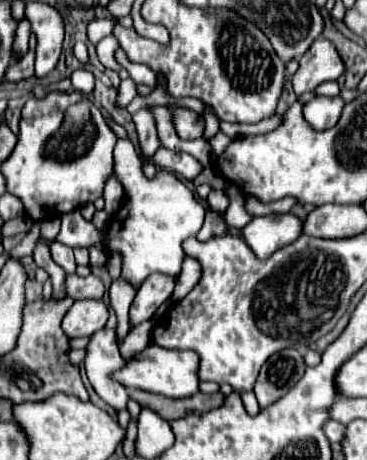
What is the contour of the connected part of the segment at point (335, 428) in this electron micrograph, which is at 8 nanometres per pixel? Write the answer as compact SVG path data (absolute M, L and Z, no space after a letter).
M327 420L327 424L323 424L323 432L327 436L329 442L339 442L343 438L343 432L345 432L345 426L335 422L335 420Z

